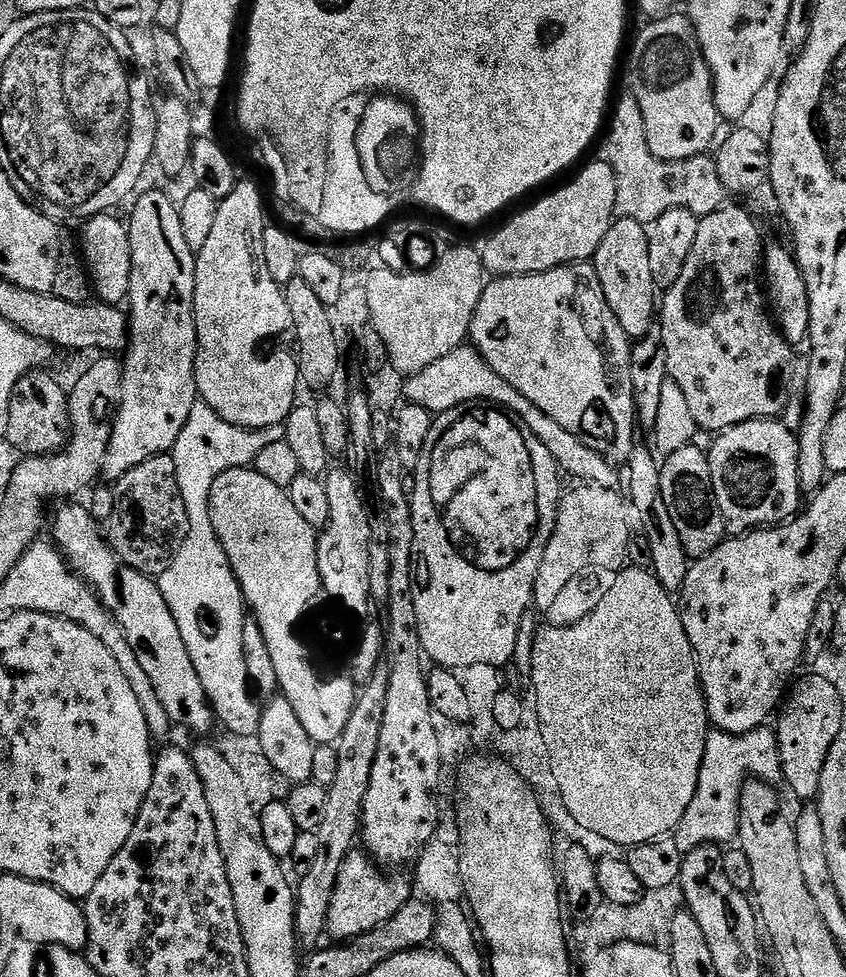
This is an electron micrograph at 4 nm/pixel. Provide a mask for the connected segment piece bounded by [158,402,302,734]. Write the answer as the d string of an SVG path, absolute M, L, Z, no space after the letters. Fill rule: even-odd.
M197 402L194 410L190 410L190 418L186 418L186 426L182 426L182 434L178 434L170 455L178 474L182 502L186 502L188 533L176 557L158 578L162 598L166 598L166 606L170 606L170 614L174 614L178 630L182 630L182 642L186 642L186 650L190 650L194 670L198 670L198 678L202 678L202 686L219 723L225 724L223 727L230 732L256 734L260 730L262 708L259 703L255 704L246 674L246 658L242 656L242 626L246 619L244 591L232 573L218 534L214 534L210 522L210 490L226 470L247 468L253 462L262 478L270 478L274 486L287 490L294 478L302 474L298 457L284 439L281 425L255 430L239 428L223 420L203 402Z

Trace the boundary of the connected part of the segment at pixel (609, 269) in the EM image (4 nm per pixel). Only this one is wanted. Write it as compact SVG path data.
M613 219L610 230L606 230L606 238L602 238L602 242L596 251L594 267L598 278L602 282L606 302L610 302L610 310L614 310L614 318L618 318L618 322L622 326L624 333L627 334L629 341L640 341L650 331L658 316L658 289L655 271L650 266L648 228L633 220Z

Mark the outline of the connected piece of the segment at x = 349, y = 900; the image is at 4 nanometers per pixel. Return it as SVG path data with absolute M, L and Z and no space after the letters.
M359 851L348 853L346 862L342 862L342 870L338 870L338 882L334 882L326 932L329 937L333 936L331 939L336 942L352 940L374 930L393 918L394 914L412 899L409 877L400 876L404 874L389 874L371 856Z

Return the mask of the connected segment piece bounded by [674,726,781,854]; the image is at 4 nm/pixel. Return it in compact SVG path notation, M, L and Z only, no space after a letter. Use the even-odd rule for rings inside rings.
M761 726L742 736L719 730L709 731L706 750L698 774L694 798L674 830L674 839L681 854L703 844L724 846L727 840L735 841L740 830L740 789L745 780L755 778L776 782L781 779L779 742L776 733Z

